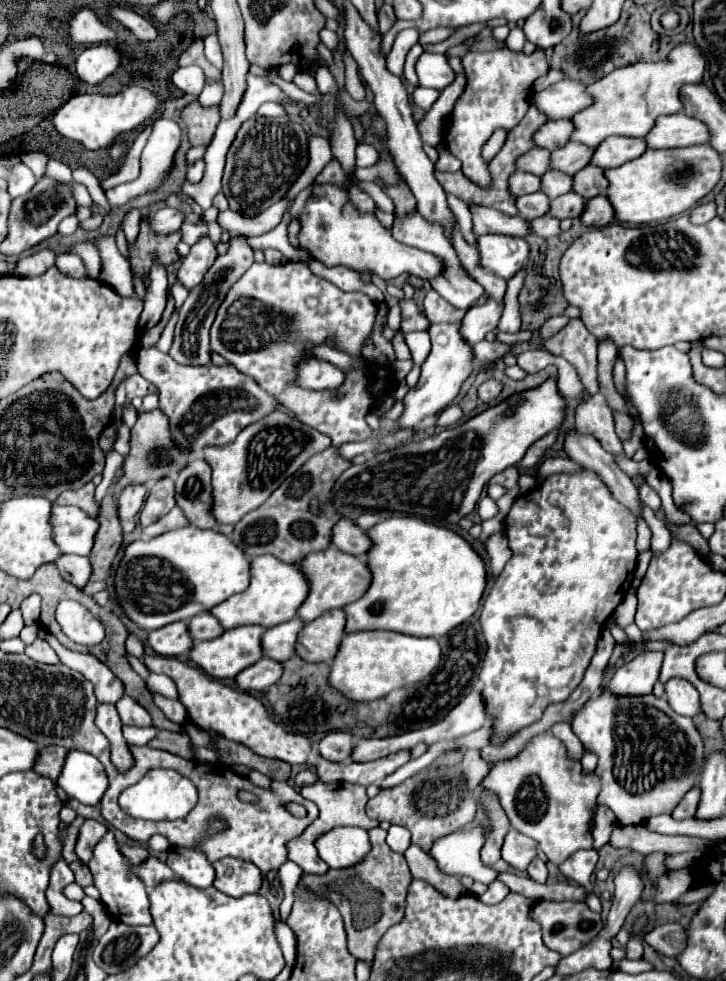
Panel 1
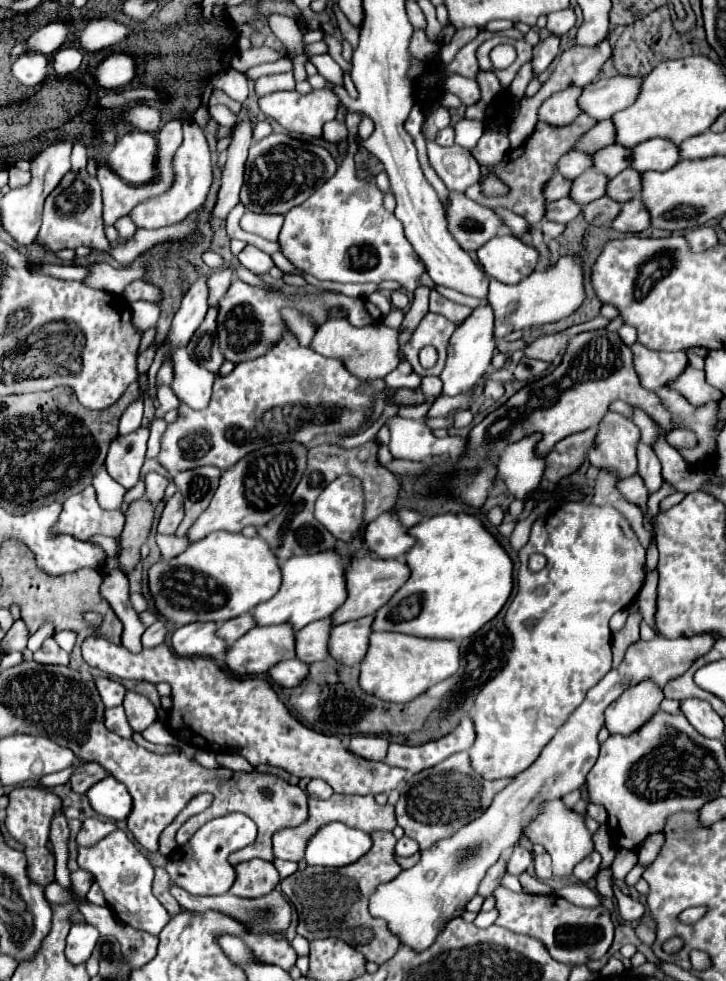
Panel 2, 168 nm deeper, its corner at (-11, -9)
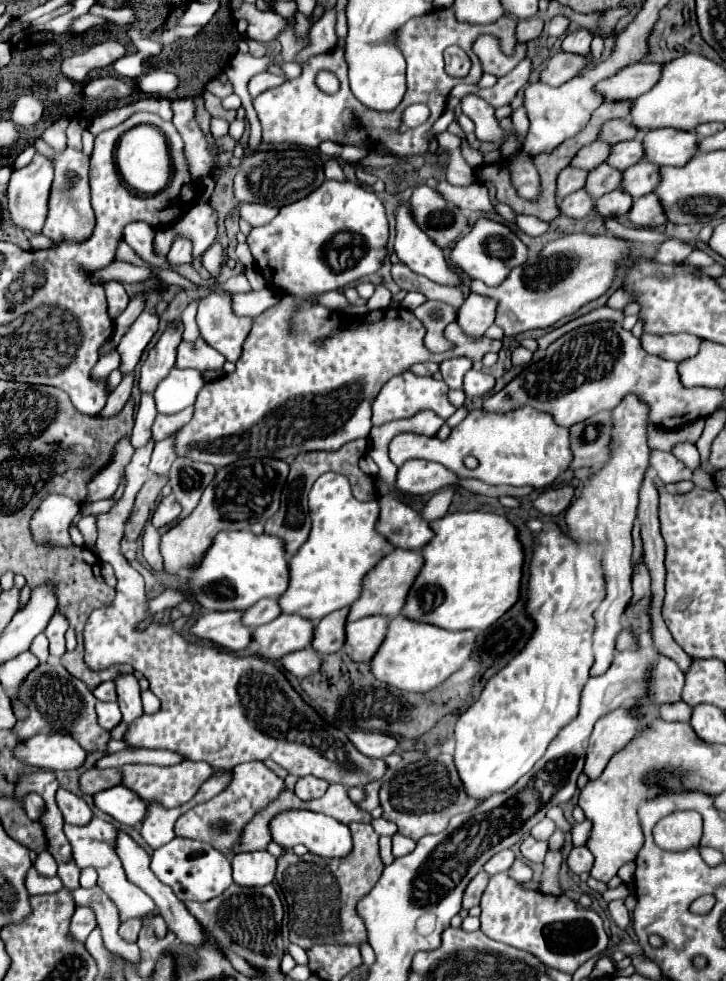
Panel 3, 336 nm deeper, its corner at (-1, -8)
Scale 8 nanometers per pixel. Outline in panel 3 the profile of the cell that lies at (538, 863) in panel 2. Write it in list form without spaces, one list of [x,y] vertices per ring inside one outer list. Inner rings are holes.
[[[530,835],[530,837],[526,837],[526,839],[522,841],[520,851],[522,851],[522,855],[524,855],[528,861],[540,863],[540,861],[544,861],[544,855],[546,855],[546,851],[548,851],[548,843],[546,843],[546,841],[538,841],[538,839],[534,839],[534,837]]]

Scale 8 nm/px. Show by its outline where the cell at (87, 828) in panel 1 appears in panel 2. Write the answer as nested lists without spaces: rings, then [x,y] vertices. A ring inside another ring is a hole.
[[[88,818],[82,822],[82,830],[78,834],[78,844],[80,846],[94,846],[96,842],[100,842],[102,838],[106,838],[108,834],[114,832],[114,824],[108,820],[98,820],[98,818]]]

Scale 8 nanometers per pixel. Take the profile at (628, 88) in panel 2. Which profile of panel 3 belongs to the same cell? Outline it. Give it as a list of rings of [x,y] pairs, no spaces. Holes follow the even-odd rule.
[[[634,63],[628,65],[626,69],[622,69],[620,73],[616,73],[614,77],[604,79],[604,83],[598,85],[598,89],[604,93],[606,99],[636,99],[642,93],[650,91],[662,75],[662,67],[660,63]]]

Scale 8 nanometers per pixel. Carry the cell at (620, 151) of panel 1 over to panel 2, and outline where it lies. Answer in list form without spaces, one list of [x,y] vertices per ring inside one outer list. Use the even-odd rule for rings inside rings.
[[[652,138],[646,140],[642,144],[636,144],[632,148],[632,160],[630,160],[630,168],[638,170],[638,172],[646,172],[646,170],[668,170],[670,166],[674,166],[674,162],[678,162],[678,148],[672,142],[666,142],[662,138]]]

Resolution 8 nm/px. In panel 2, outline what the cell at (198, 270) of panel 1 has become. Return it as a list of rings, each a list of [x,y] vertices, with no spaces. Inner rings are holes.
[[[210,274],[200,276],[194,284],[190,284],[188,292],[182,298],[182,306],[178,308],[174,320],[172,320],[172,328],[170,328],[170,342],[172,348],[186,344],[194,330],[202,324],[202,318],[208,312],[208,278]]]

